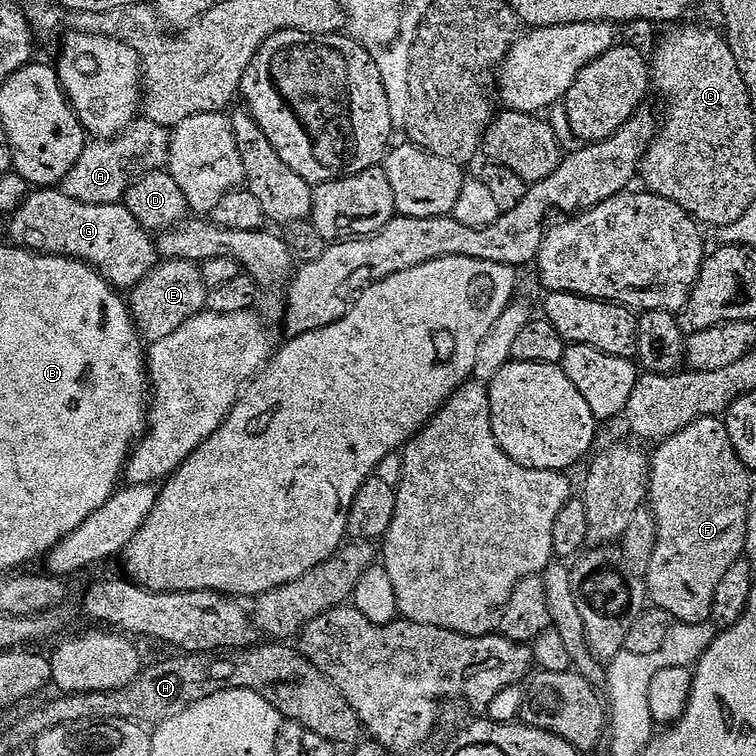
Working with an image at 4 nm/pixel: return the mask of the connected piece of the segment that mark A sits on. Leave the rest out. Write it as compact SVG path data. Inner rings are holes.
M137 118L126 130L110 140L93 139L85 143L78 162L66 174L62 191L70 198L87 204L119 204L128 187L138 178L161 171L167 165L171 142L169 129L147 118Z

